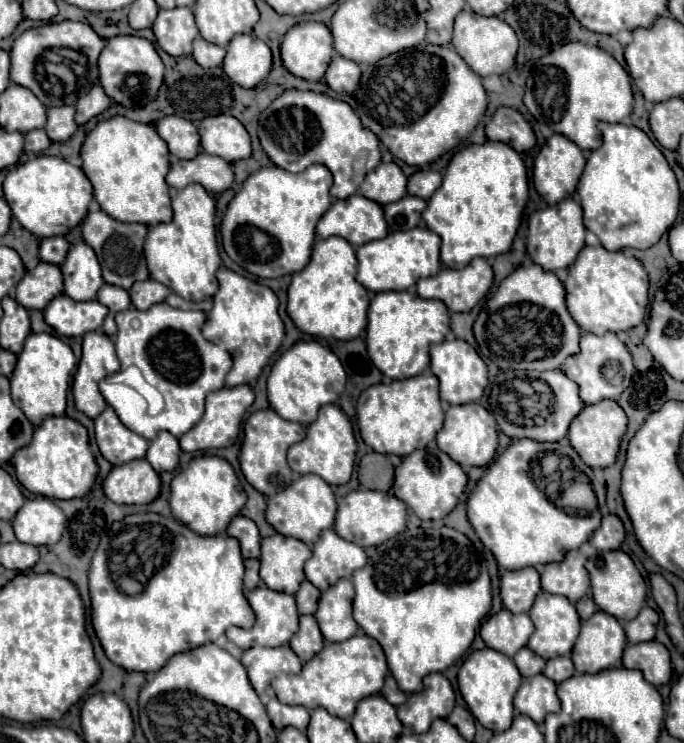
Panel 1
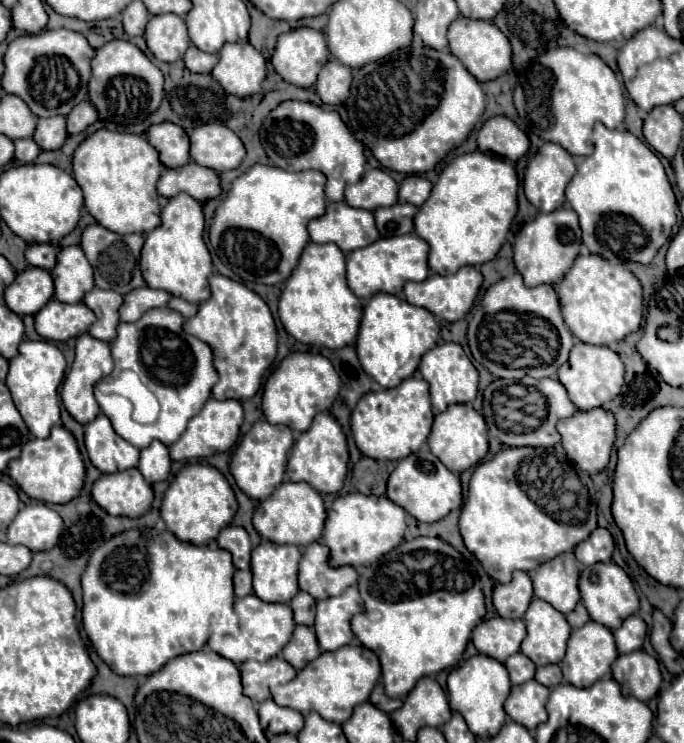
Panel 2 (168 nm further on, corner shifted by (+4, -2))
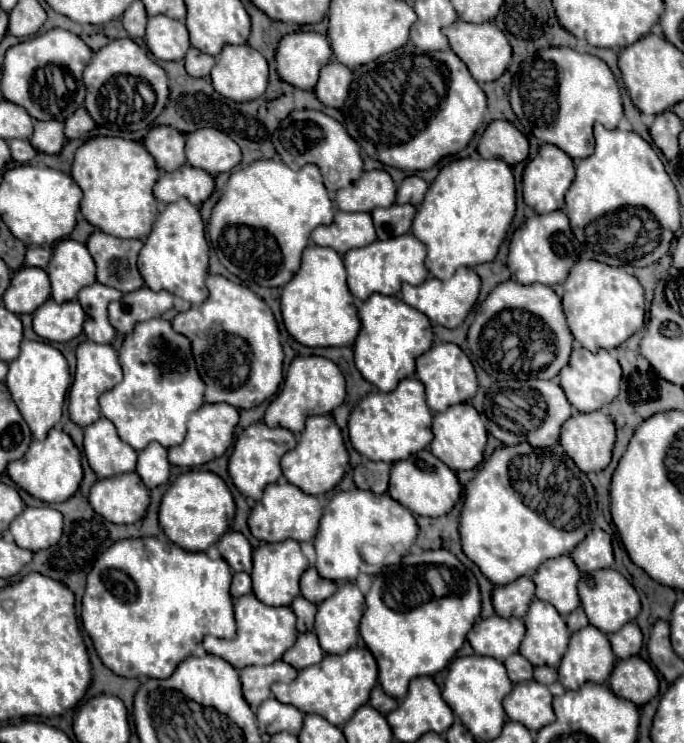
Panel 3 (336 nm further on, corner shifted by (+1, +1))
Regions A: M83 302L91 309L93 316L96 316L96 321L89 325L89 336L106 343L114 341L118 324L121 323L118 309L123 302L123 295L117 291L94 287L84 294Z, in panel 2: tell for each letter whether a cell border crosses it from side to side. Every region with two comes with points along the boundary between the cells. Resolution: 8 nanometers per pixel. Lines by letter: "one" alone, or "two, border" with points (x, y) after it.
A: one

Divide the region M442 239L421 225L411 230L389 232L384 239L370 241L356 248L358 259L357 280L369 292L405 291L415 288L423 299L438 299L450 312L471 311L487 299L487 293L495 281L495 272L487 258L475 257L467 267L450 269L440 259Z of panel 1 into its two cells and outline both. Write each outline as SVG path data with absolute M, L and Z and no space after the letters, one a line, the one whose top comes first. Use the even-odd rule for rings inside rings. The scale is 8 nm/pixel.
M424 225L411 230L389 232L384 239L370 241L356 248L359 264L357 280L371 294L414 289L421 278L436 275L443 268L440 259L441 245L442 239Z
M475 257L467 267L450 269L443 266L438 274L421 278L417 281L415 291L423 299L438 299L444 302L450 312L466 312L487 299L487 293L494 279L495 272L487 262L487 258Z

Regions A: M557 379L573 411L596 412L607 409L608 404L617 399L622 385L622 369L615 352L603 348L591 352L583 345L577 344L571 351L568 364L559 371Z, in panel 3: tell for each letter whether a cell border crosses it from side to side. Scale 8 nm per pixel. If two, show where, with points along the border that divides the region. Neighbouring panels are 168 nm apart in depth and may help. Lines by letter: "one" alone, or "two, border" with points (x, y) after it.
A: one

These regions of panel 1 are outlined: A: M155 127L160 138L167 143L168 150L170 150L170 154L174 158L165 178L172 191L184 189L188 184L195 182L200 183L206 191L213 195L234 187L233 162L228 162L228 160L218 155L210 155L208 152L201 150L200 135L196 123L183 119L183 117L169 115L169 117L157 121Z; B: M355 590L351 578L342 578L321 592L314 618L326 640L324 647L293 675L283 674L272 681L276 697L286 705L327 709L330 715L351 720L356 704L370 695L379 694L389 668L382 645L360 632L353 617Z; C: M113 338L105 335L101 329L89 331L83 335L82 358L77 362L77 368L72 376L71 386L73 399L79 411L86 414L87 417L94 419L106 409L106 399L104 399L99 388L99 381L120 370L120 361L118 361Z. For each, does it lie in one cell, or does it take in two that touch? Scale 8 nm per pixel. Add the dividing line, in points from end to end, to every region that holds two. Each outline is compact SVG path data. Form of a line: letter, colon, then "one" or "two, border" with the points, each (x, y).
A: two, border (201, 150), (191, 158), (177, 157), (174, 159)
B: two, border (360, 632), (339, 642), (326, 641)
C: one

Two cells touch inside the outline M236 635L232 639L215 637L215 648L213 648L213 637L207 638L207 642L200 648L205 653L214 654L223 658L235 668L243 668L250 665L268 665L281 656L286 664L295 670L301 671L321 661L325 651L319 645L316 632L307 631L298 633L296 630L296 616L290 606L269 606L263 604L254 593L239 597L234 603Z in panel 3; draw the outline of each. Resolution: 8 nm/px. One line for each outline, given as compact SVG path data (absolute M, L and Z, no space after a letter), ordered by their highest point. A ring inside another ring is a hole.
M254 593L239 597L234 603L236 635L232 639L215 637L207 638L207 642L200 648L205 653L214 654L223 658L235 668L243 668L250 665L268 665L279 660L286 650L291 649L296 642L298 631L296 630L296 616L290 606L269 606L263 604Z
M307 631L298 633L294 646L283 653L282 659L295 670L301 671L323 661L325 653L319 645L316 632Z

